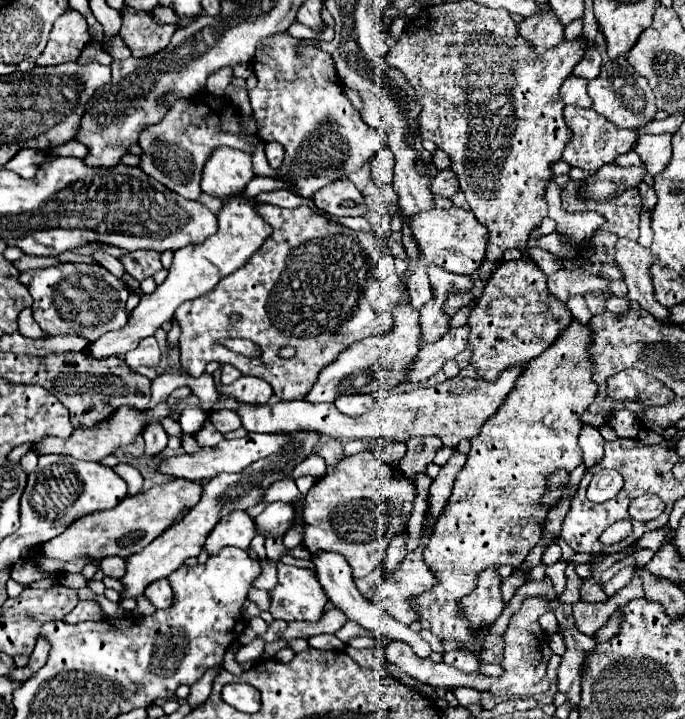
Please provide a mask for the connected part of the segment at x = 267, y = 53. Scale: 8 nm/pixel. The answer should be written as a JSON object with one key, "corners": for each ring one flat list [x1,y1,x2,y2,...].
{"corners":[[281,32,277,36,271,36,269,40,263,40,257,46,253,70,259,82,253,90,249,90,249,96,251,96,251,106,257,120,259,136,265,142,279,142,285,146,287,154,279,170,279,176,289,184,293,184,303,198,311,198,321,186,337,178,347,178,353,170,369,162,369,158,383,146,385,136,375,128,369,128,369,124,361,120,361,114,345,98,343,84,337,76,335,64,329,54,313,46,299,48,295,38]]}

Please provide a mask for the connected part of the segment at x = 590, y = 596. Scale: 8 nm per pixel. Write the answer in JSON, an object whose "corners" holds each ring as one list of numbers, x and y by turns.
{"corners":[[583,580,583,584,581,584,581,600,587,600,587,602,605,602,607,594,601,590,599,584,593,584,591,580]]}

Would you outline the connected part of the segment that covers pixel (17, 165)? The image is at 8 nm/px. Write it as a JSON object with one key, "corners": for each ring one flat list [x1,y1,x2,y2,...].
{"corners":[[23,148,21,152,17,152,17,156,13,156,13,160,9,160,5,164,5,168,17,172,21,178,31,178,33,174,37,174,37,170,43,162,45,162,45,152,39,152,33,148]]}

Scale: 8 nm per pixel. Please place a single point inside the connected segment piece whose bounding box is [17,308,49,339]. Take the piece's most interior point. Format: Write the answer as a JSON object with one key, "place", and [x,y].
{"place":[26,323]}

